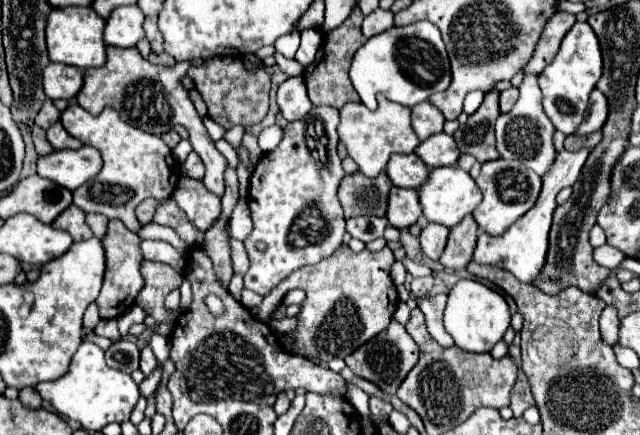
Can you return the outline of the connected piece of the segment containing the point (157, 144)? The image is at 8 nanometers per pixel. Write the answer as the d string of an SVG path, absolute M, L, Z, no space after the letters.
M71 103L61 113L61 123L69 135L95 147L103 157L103 169L93 181L87 181L73 191L73 203L85 213L103 213L109 219L119 219L127 229L139 233L143 225L135 215L137 205L149 197L167 199L179 179L179 163L173 159L171 149L161 137L123 123L111 107L105 107L99 115L91 115L77 103Z

